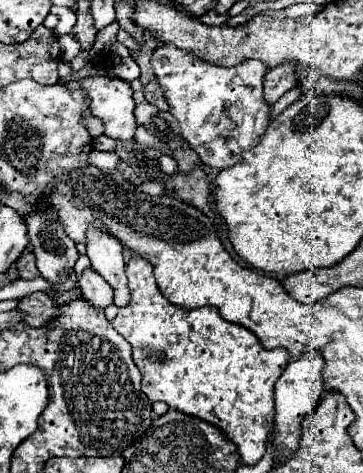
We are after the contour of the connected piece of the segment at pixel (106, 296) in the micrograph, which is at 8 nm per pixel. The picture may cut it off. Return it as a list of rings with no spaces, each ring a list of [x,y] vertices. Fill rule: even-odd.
[[[86,268],[82,272],[80,290],[82,290],[82,296],[98,308],[106,308],[112,304],[112,296],[114,296],[112,286],[100,274],[96,274],[96,270],[92,270],[92,268]]]

